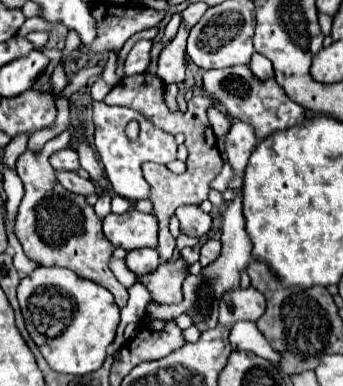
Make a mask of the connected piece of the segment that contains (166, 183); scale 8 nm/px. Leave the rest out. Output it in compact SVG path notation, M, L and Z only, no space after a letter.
M140 73L140 75L132 75L132 77L124 77L114 89L112 89L112 97L120 97L120 105L144 111L144 115L154 123L154 125L162 130L171 133L178 131L184 133L184 144L188 150L188 158L186 159L186 171L182 175L176 175L172 171L168 171L162 165L144 165L144 179L150 183L152 191L150 191L150 201L154 205L154 215L160 221L160 243L158 243L158 253L162 261L168 261L176 249L176 241L168 231L168 223L170 217L174 215L176 207L181 205L193 204L199 205L204 199L208 199L208 191L210 191L210 181L220 173L222 169L222 159L220 153L216 149L216 137L212 131L212 125L208 121L208 109L216 105L216 101L206 95L194 95L188 101L188 109L186 111L170 111L164 103L164 89L166 83L162 83L162 79L158 75L152 73Z

